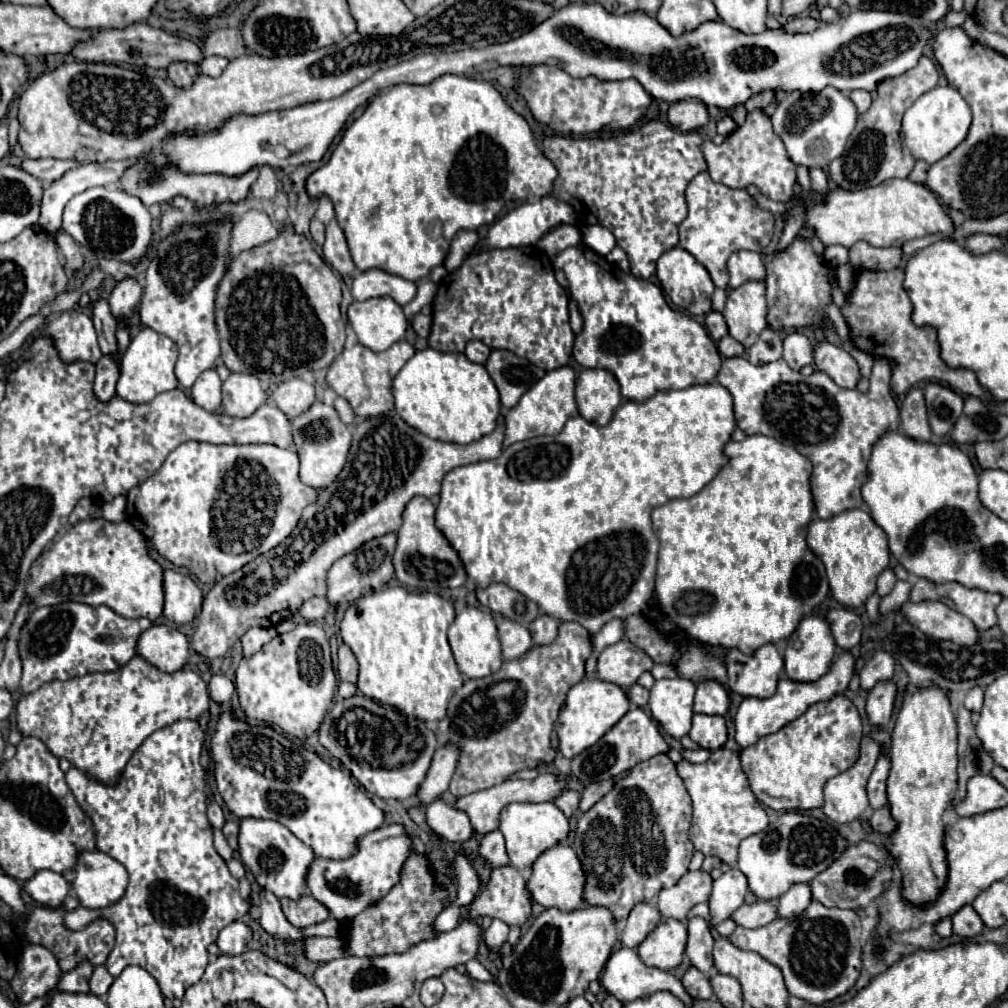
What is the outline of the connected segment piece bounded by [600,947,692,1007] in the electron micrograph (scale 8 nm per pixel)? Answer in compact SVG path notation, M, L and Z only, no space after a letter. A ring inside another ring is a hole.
M620 947L620 949L616 949L616 951L610 955L610 959L608 959L608 963L606 963L604 971L602 971L600 983L602 983L602 987L604 987L610 995L614 995L614 997L616 997L618 1001L622 1001L622 1003L630 1003L630 1001L634 1001L634 999L646 997L646 995L656 993L656 991L670 991L670 993L674 993L676 997L680 997L680 999L686 1003L686 1007L692 1005L690 995L686 993L686 989L682 987L682 983L680 983L674 975L670 975L668 971L656 969L656 967L644 965L644 963L640 961L636 949L630 949L630 947Z

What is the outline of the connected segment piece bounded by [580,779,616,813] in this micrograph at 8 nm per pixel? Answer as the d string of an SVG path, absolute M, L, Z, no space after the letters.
M608 779L608 781L602 781L602 783L590 783L584 793L582 793L582 801L580 801L580 811L588 811L596 801L600 801L614 785L616 779Z

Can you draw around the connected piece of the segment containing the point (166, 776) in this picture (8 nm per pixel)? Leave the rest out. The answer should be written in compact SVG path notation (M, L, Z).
M178 721L178 723L172 723L172 725L168 725L168 727L158 729L154 735L150 735L150 737L138 747L138 751L132 755L132 759L128 761L126 771L124 771L124 775L122 775L120 783L116 783L116 785L112 785L112 787L106 787L106 785L102 785L102 783L98 783L98 781L88 779L88 777L86 777L80 769L76 769L76 767L70 767L70 771L66 773L66 783L68 783L68 787L72 789L76 801L78 801L80 807L90 815L90 819L92 819L92 823L94 823L94 829L96 829L96 847L98 847L102 853L114 857L116 861L120 861L120 863L126 867L126 871L128 871L128 875L130 875L130 883L128 883L126 895L124 895L118 903L114 903L114 905L110 905L110 907L104 907L104 909L94 909L94 911L80 905L80 907L76 907L74 911L68 911L68 913L64 915L64 923L66 923L66 927L68 927L70 931L80 931L82 927L90 925L94 919L100 919L100 917L102 917L102 919L108 919L108 921L114 925L114 929L116 929L116 945L114 945L114 949L110 951L110 957L108 957L108 961L106 961L106 969L110 971L110 975L112 975L112 977L118 977L118 975L122 973L122 969L128 967L128 965L144 967L144 969L158 981L158 985L160 985L164 997L168 997L168 999L182 999L182 997L184 997L184 991L186 991L190 985L194 985L194 983L200 981L200 977L204 975L204 969L206 969L206 965L208 965L208 945L216 941L220 929L224 929L228 923L232 923L232 921L236 921L236 919L242 919L242 917L250 911L250 901L242 901L242 897L240 897L240 893L238 893L238 881L230 875L230 871L228 871L228 867L226 867L226 861L216 853L214 843L212 843L212 825L208 823L208 817L206 817L208 785L204 783L204 771L202 771L202 767L200 767L202 743L204 743L204 731L200 729L200 725L198 725L196 721Z

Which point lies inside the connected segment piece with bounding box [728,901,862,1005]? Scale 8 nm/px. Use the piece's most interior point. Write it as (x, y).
(818, 952)

